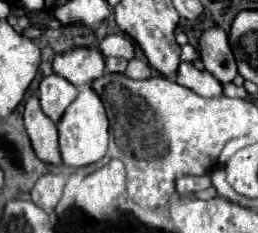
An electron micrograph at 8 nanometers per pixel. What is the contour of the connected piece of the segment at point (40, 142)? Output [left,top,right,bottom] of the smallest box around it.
[23,95,61,165]

